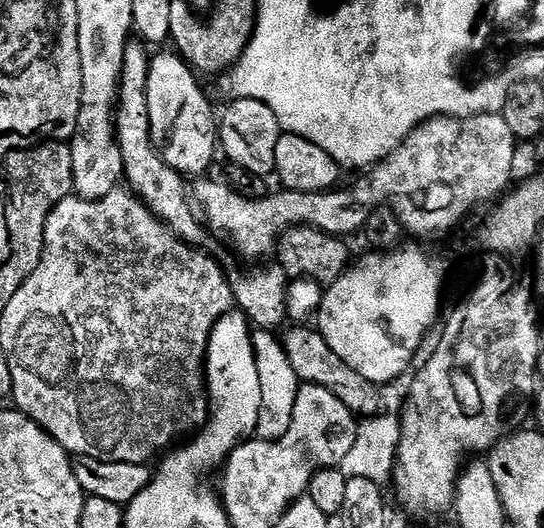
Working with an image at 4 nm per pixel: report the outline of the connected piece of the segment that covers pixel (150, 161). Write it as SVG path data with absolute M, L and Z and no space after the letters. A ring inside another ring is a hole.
M131 40L126 43L122 79L118 81L118 100L116 103L116 129L118 143L124 160L124 182L138 199L163 222L168 229L198 248L208 238L208 230L203 219L196 213L191 191L186 190L187 179L177 174L166 161L160 157L150 135L148 120L148 72L150 71L151 51L141 41ZM194 210L195 214L194 215ZM198 217L198 218L197 218Z

